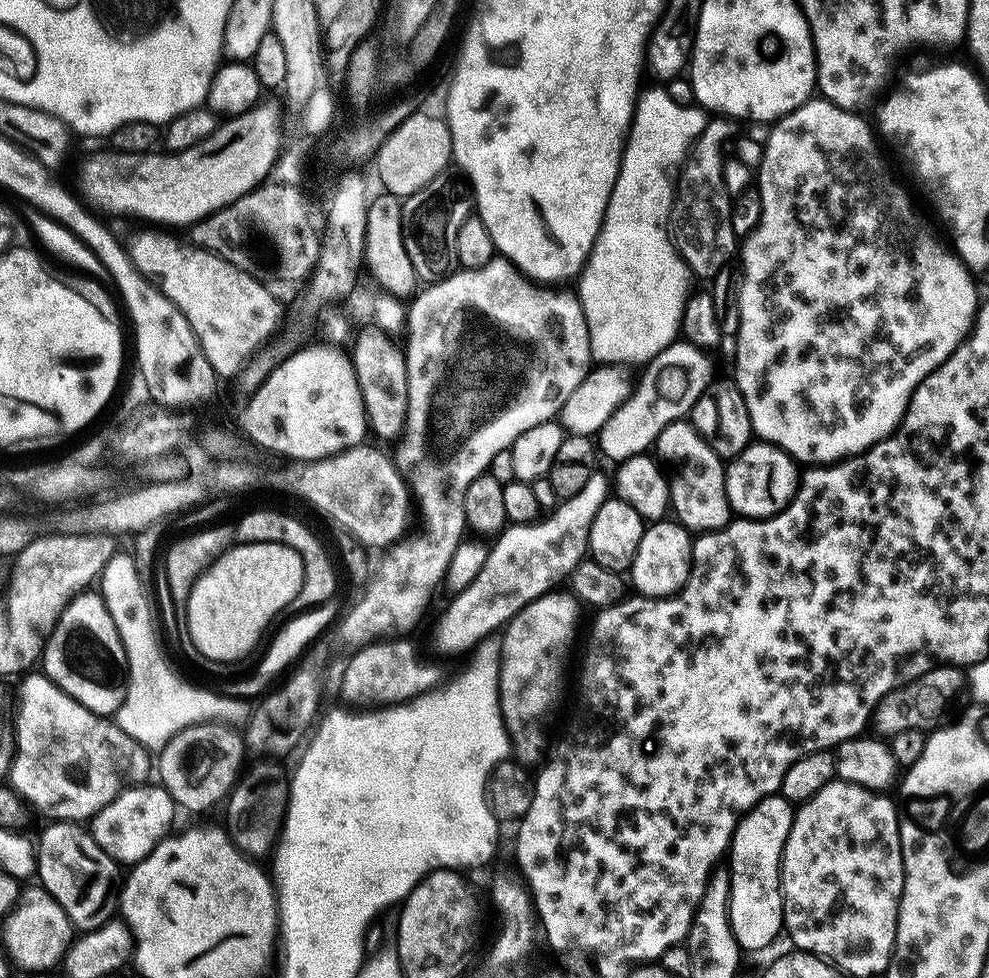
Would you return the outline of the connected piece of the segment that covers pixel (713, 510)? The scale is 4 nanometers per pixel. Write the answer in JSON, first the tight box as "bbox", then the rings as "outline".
{"bbox":[654,419,734,534],"outline":[[[687,419],[676,420],[658,434],[654,452],[661,461],[669,460],[676,467],[676,477],[673,475],[670,480],[670,508],[675,519],[692,534],[725,528],[734,516],[726,494],[726,464],[701,438],[700,431]]]}

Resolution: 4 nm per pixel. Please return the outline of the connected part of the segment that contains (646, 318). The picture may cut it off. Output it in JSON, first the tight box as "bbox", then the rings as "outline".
{"bbox":[578,87,710,366],"outline":[[[645,87],[637,95],[636,111],[632,114],[632,125],[628,127],[628,139],[624,142],[624,157],[618,178],[614,182],[598,238],[578,277],[578,307],[588,327],[593,361],[600,366],[644,366],[660,351],[675,343],[681,335],[682,314],[693,287],[691,284],[694,283],[694,277],[688,271],[688,263],[670,239],[669,224],[678,166],[683,165],[688,151],[702,134],[710,116],[699,106],[674,102],[667,87],[656,87],[660,88]]]}

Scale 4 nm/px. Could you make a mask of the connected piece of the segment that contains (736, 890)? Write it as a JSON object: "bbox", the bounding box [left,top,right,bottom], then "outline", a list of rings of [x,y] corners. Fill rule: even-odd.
{"bbox":[727,794,794,953],"outline":[[[779,794],[767,796],[741,820],[727,857],[728,913],[734,938],[745,953],[768,948],[784,926],[784,894],[780,891],[780,863],[790,834],[794,805]]]}

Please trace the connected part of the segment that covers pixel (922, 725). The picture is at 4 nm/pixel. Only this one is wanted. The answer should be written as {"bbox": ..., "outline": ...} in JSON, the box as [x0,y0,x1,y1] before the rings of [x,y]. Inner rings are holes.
{"bbox":[874,666,966,738],"outline":[[[934,666],[909,684],[903,684],[890,694],[881,698],[880,705],[874,713],[874,728],[881,737],[890,738],[902,734],[902,730],[918,730],[925,734],[945,723],[944,715],[948,712],[948,703],[966,688],[966,676],[956,666]]]}

